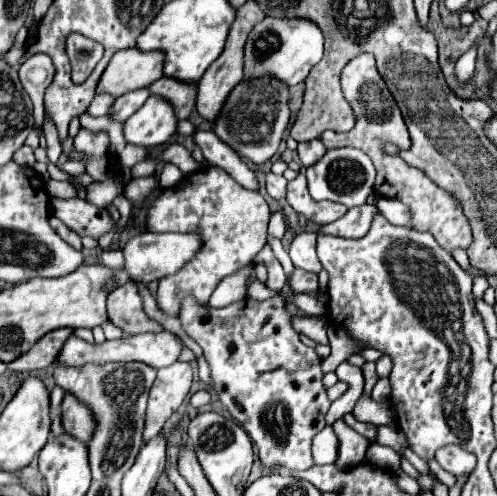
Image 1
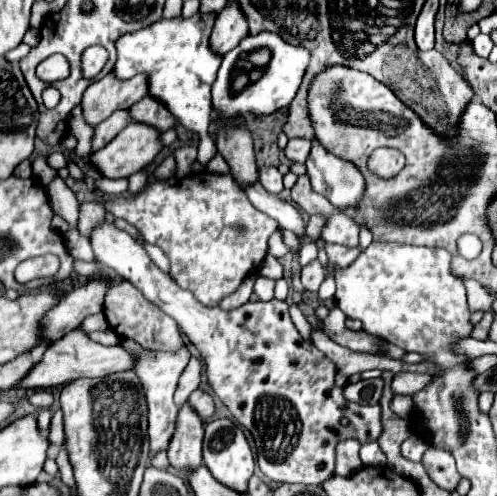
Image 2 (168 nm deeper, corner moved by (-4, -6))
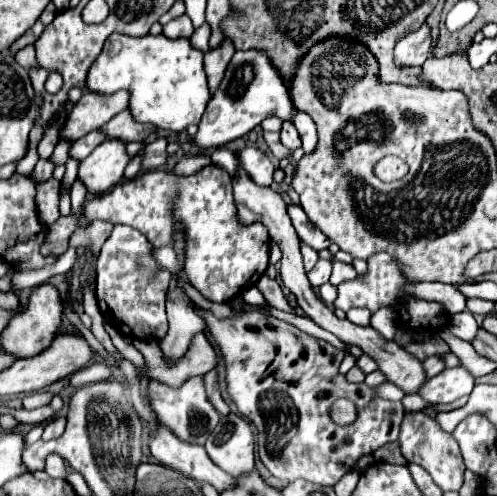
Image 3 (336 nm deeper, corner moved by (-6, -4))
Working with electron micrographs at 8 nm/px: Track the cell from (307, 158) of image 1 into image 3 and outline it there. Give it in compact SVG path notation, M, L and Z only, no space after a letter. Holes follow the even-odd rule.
M284 122L282 132L280 132L280 138L282 138L282 144L284 144L286 148L290 148L290 150L296 150L296 148L302 146L300 136L298 136L298 130L294 128L292 122Z

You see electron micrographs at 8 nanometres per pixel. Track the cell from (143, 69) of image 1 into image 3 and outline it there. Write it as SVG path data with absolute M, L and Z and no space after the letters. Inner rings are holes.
M126 90L114 92L114 94L84 92L78 104L74 104L74 110L68 116L68 122L60 132L60 138L78 140L88 132L98 130L112 116L126 110L128 102L130 102L130 92Z

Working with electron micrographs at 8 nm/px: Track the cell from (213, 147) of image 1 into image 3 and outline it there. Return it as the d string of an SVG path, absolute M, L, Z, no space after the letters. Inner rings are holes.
M288 204L286 210L288 210L288 216L290 216L290 220L292 220L292 224L294 224L294 228L296 228L296 232L304 244L312 246L314 250L322 250L322 248L330 246L328 236L324 236L320 232L320 228L316 228L316 224L312 224L308 220L308 216L300 208L300 204Z

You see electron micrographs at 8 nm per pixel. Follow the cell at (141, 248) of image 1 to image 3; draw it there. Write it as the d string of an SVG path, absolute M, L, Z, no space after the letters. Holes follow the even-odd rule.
M48 282L34 288L30 292L28 308L18 316L14 316L12 324L8 324L8 328L4 330L4 336L2 336L4 352L12 352L14 356L20 356L20 358L30 358L44 352L56 338L62 318L64 318L64 300L60 298L60 290Z

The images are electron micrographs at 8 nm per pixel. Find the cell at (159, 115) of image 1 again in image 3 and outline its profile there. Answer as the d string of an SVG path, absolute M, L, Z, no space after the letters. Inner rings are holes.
M108 138L104 140L86 160L80 162L78 178L86 184L90 194L108 192L116 182L122 180L124 168L132 156L126 152L126 142Z

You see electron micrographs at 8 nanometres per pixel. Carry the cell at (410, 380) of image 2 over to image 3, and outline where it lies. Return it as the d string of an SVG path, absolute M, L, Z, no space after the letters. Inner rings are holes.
M444 368L440 374L426 378L426 382L418 388L418 394L432 404L452 402L460 396L468 396L474 388L474 376L464 368Z

